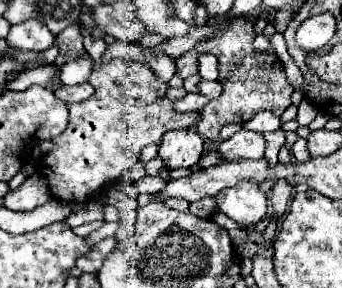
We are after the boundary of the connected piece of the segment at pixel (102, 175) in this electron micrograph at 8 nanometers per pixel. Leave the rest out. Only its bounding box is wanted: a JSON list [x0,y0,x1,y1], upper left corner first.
[38,88,198,202]

